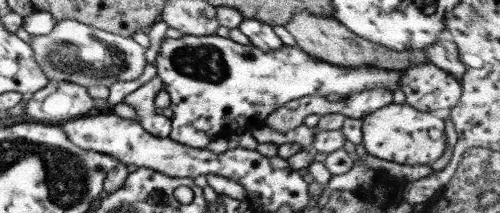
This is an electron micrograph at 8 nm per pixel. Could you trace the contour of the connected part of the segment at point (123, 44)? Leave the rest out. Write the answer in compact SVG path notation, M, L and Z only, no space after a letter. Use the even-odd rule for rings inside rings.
M72 19L55 22L48 34L31 36L27 44L33 51L34 63L48 80L68 81L85 89L92 84L109 87L113 82L136 80L146 64L145 48L131 37L98 30Z

